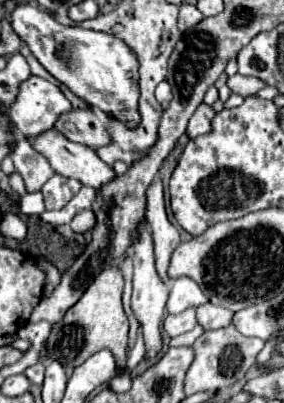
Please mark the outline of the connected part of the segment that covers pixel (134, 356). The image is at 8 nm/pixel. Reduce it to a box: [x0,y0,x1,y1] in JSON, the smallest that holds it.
[126,327,146,371]

